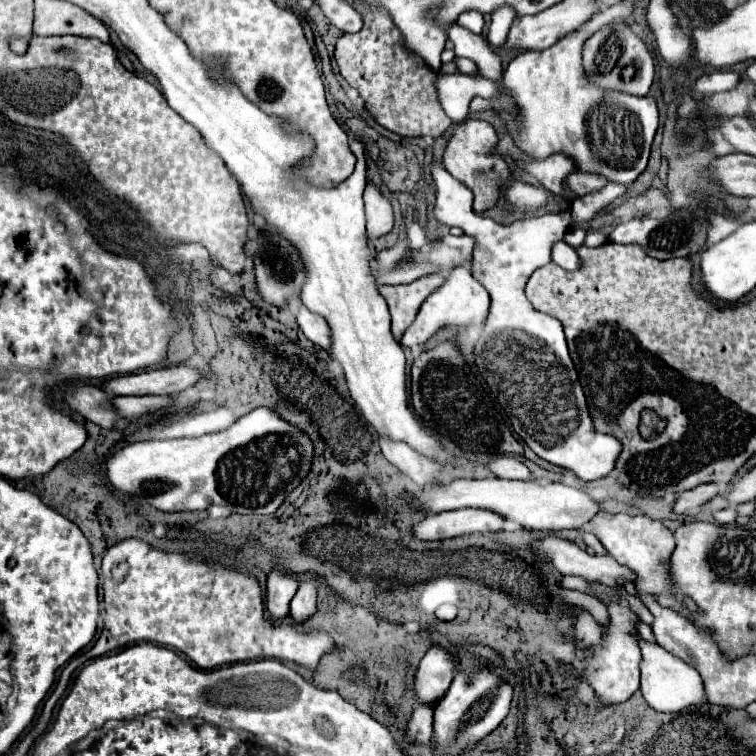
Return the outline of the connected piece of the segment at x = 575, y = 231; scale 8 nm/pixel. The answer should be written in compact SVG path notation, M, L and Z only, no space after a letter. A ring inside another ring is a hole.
M575 227L568 230L563 238L566 244L570 246L574 246L574 248L578 248L578 246L582 246L584 240L586 238L587 231L581 228Z

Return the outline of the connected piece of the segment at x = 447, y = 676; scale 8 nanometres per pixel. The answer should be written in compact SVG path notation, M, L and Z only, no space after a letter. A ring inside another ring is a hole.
M432 646L426 656L420 660L420 666L414 674L414 694L420 704L434 704L450 686L450 680L454 678L454 664L452 656L440 648Z

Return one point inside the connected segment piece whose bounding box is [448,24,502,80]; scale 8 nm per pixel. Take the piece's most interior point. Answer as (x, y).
(466, 44)

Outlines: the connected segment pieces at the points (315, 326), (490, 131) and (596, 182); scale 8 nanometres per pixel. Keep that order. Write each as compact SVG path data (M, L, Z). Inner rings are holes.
M302 306L296 314L296 322L310 342L314 342L316 346L322 346L324 350L330 348L330 334L326 328L326 320L322 320L322 316L312 314L308 308Z
M468 120L456 126L454 136L450 138L444 152L444 168L474 192L474 212L484 212L496 206L502 192L502 184L508 182L508 178L512 176L506 162L498 154L490 154L494 150L494 144L496 132L488 122Z
M572 172L568 178L568 188L574 190L578 196L586 196L588 192L598 192L606 186L608 180L602 180L602 176L582 176L582 172Z

